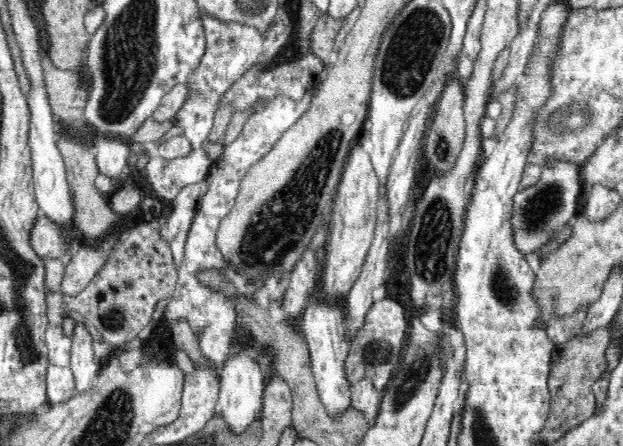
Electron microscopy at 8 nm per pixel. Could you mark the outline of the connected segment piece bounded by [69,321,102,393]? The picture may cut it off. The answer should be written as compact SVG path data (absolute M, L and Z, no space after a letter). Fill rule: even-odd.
M78 321L72 323L74 338L71 342L71 364L69 367L74 374L76 392L83 393L94 384L102 365L93 358L91 336L84 328L84 324Z

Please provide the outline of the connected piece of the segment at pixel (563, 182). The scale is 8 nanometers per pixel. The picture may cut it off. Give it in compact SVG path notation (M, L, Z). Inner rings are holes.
M562 158L546 160L542 166L542 174L537 185L523 189L520 185L518 194L514 196L511 218L513 236L516 247L522 255L531 259L536 249L548 244L551 238L562 228L568 226L576 216L579 208L582 181L580 170L581 164L576 164L574 158ZM560 160L566 160L560 162Z

